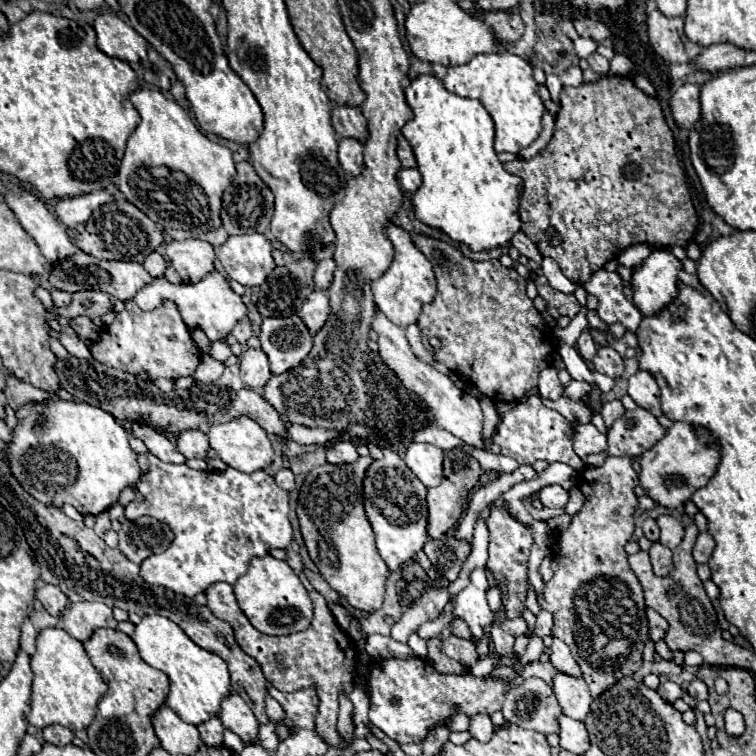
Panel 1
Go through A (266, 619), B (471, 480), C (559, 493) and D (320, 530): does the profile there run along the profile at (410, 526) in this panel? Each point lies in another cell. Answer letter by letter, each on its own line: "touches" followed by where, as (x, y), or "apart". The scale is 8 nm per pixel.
A: apart
B: touches (427, 514)
C: apart
D: touches (370, 523)

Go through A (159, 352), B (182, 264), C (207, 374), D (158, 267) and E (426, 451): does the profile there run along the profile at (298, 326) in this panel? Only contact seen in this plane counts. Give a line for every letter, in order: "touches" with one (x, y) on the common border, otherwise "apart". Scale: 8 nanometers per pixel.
A: apart
B: apart
C: apart
D: apart
E: apart

